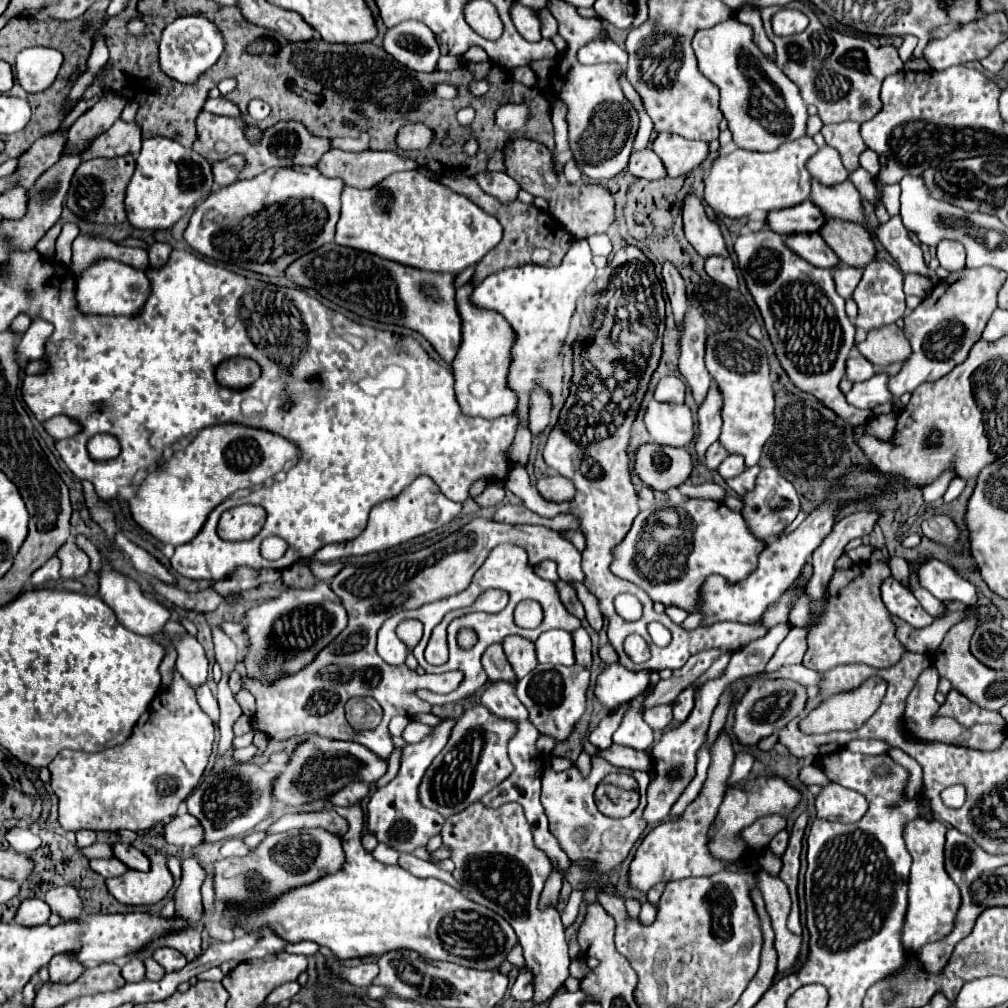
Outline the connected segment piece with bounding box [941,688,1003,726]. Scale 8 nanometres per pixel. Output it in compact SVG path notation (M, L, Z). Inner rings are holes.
M951 690L947 694L947 700L945 704L941 706L941 712L943 716L951 716L955 718L959 724L963 726L973 726L973 724L989 724L989 722L1001 722L1003 724L1003 718L995 712L989 712L989 710L983 710L979 708L977 704L973 704L969 698L965 698L959 690Z

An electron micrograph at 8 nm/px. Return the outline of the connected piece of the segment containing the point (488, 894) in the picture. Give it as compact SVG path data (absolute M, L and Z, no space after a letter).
M475 802L463 812L447 818L441 838L455 862L453 878L459 890L469 900L503 916L513 926L525 954L525 968L531 968L535 974L533 1002L541 1004L549 1000L569 976L571 958L567 954L565 926L559 910L555 906L539 908L545 880L553 868L547 856L535 848L522 806L509 802L501 808L483 808L483 804Z

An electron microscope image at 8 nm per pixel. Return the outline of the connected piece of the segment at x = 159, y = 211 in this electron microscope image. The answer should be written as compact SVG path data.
M163 136L147 138L143 140L137 168L127 188L127 220L137 230L167 230L175 226L197 200L207 198L211 188L213 172L211 164L203 156Z

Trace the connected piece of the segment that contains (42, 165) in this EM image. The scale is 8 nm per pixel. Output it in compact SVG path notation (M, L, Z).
M53 132L53 134L41 136L39 140L35 140L31 144L31 148L21 156L21 162L17 166L17 168L23 168L19 186L31 188L35 184L35 180L59 160L63 140L65 140L65 136Z

